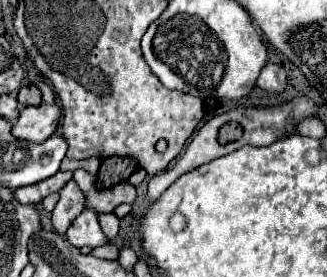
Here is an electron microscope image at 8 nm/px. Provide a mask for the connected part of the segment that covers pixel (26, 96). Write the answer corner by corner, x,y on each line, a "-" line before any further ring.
25,85
25,87
19,89
17,99
19,99
19,103
23,107
27,107
27,105
39,105
41,103
41,91
35,85

